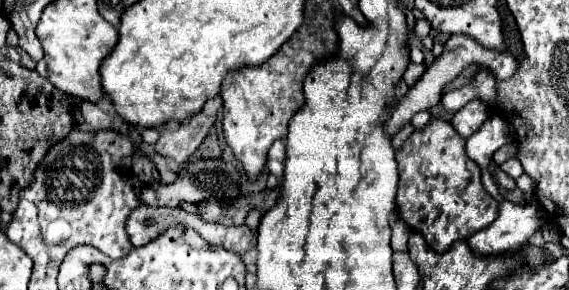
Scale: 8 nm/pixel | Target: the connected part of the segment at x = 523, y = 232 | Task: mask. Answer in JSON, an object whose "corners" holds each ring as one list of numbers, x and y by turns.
{"corners":[[489,170,483,172,483,186,485,190,499,202,499,216,495,218,495,222,491,222,491,226,487,226,485,230,479,230,477,234,473,234,467,242,469,246,477,252,477,254,499,254,499,252,517,252,535,232,541,230,541,226,545,224,545,216,541,212,539,204,513,204,509,200,505,200,499,190,495,188,497,182,493,180,493,176,489,174]]}

